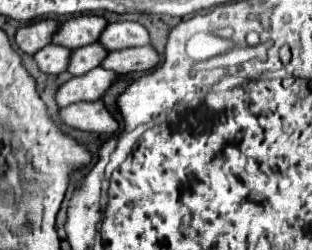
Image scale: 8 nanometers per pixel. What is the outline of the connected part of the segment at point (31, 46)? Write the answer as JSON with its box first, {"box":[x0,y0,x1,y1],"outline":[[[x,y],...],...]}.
{"box":[16,18,58,54],"outline":[[[52,18],[34,20],[34,24],[20,26],[16,30],[16,44],[18,44],[18,48],[22,52],[34,54],[36,50],[40,50],[40,48],[50,44],[50,38],[52,38],[56,28],[58,28],[58,22],[52,20]]]}

